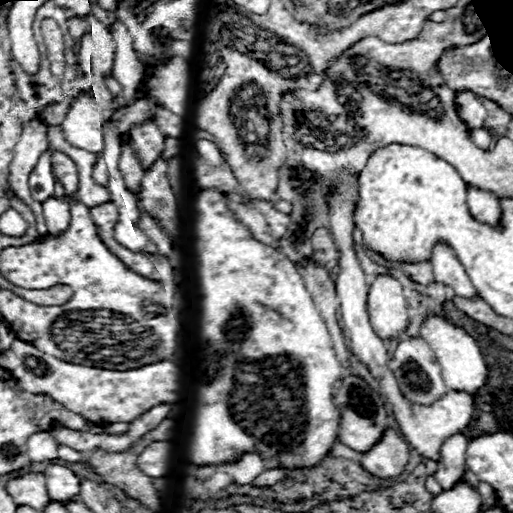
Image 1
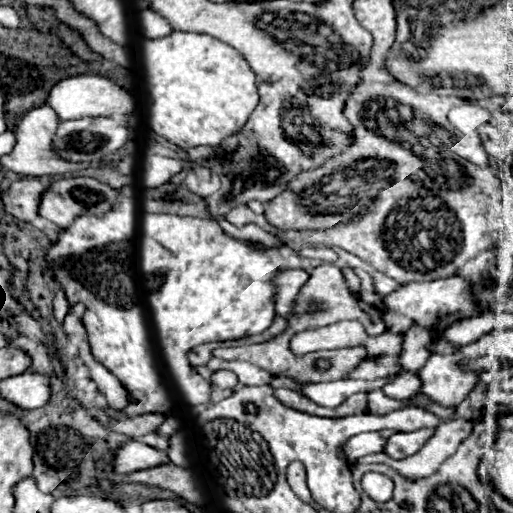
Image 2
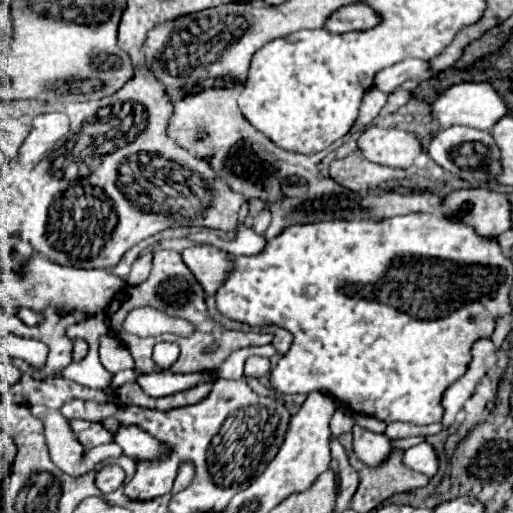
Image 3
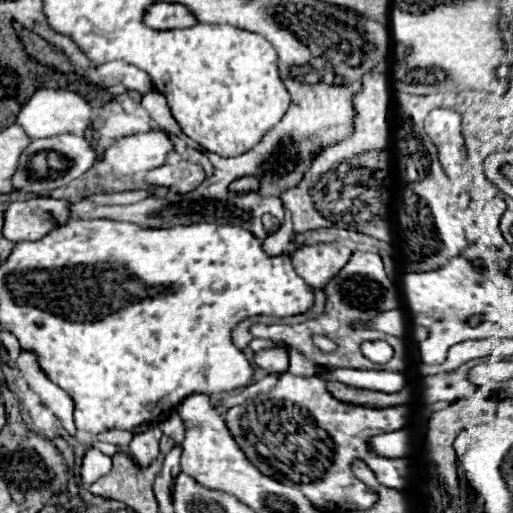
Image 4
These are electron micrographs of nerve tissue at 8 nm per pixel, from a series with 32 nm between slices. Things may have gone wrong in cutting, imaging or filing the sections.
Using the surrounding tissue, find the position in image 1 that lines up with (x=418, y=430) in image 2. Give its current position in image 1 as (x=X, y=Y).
(x=51, y=170)

